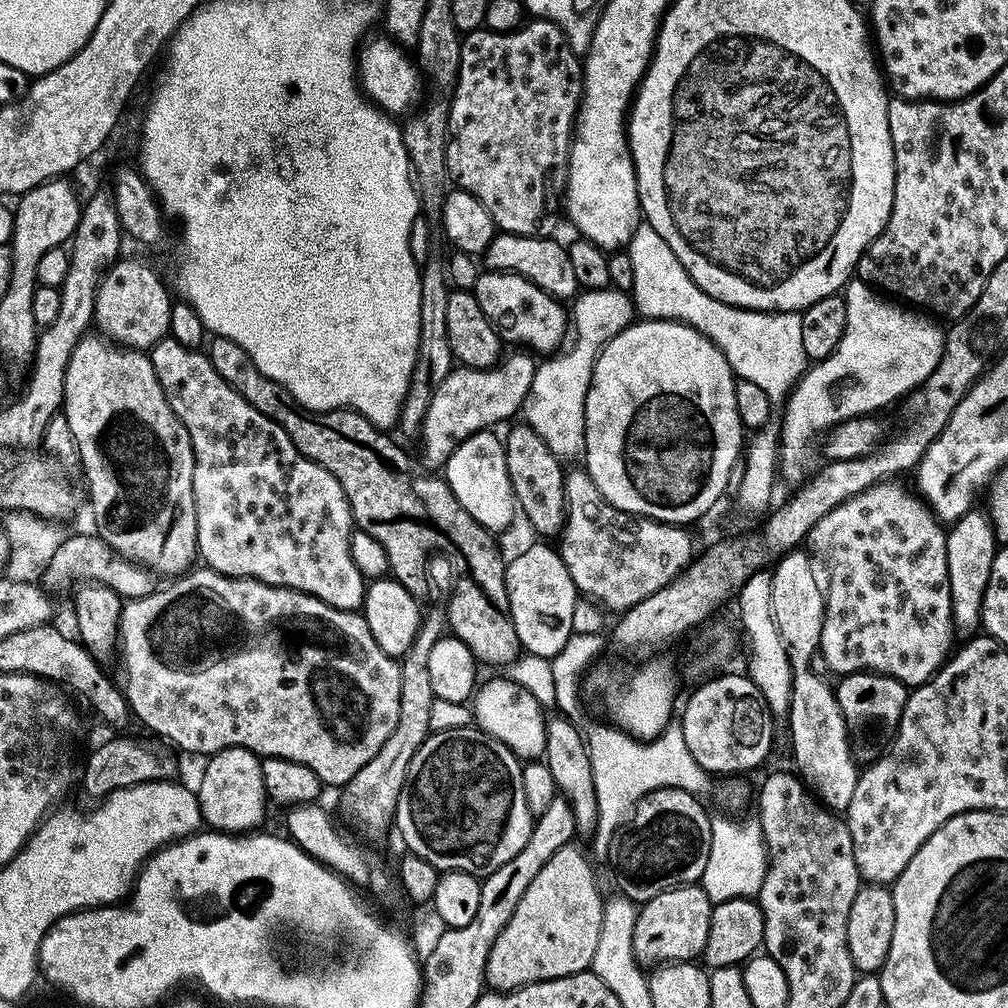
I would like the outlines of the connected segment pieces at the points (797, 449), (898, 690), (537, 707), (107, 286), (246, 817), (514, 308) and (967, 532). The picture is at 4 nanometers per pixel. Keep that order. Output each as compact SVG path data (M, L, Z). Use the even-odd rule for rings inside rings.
M859 278L849 281L844 297L847 302L846 334L839 343L838 350L830 358L815 363L799 384L795 385L786 402L786 416L783 426L780 426L778 472L781 481L794 486L793 488L808 483L819 471L820 461L818 462L816 448L812 445L814 440L846 421L878 414L876 412L896 400L905 399L933 376L934 370L941 364L942 354L945 353L947 333L937 321L884 297Z
M875 674L846 676L839 683L838 697L848 727L851 750L861 765L871 765L900 731L900 719L908 704L909 689L892 676Z
M508 678L490 681L474 696L474 720L480 731L502 742L524 762L536 762L544 756L548 729L544 714L545 709L540 703Z
M121 259L104 273L97 290L95 327L121 348L147 353L169 339L170 314L174 303L170 288L169 292L163 278L150 265L140 260Z
M245 748L222 750L211 757L204 768L198 795L200 814L209 829L225 834L252 834L270 809L266 782L262 778L262 760Z
M488 270L485 273L485 276L484 273L477 275L474 293L482 313L496 328L501 339L509 345L525 344L528 347L525 349L536 354L559 353L570 336L569 309L561 301L534 286L534 282L517 276L515 272Z
M973 510L951 525L948 532L948 570L952 591L952 622L957 633L964 638L972 638L981 631L980 610L988 589L990 574L994 568L994 558L998 551L995 527L983 511Z

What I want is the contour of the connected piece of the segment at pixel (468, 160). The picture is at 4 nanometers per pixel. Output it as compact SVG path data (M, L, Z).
M540 20L538 26L540 28L535 28L528 22L514 32L481 30L463 37L460 46L460 73L456 91L450 100L452 113L448 119L448 175L457 189L466 194L474 194L474 198L478 198L478 202L486 206L486 211L490 213L490 218L494 218L501 233L546 240L555 237L555 232L560 228L562 205L568 191L568 163L572 153L576 117L580 114L580 101L584 98L584 65L581 57L570 46L570 42L566 42L566 34L562 34L557 24L551 24L549 20Z

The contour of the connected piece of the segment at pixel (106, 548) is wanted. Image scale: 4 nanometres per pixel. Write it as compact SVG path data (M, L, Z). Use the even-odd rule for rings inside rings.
M99 535L92 536L68 536L65 539L58 554L50 562L42 575L42 584L49 593L56 592L71 593L81 582L91 582L108 587L121 597L124 602L130 600L141 600L149 596L154 591L153 573L147 568L141 568L138 564L133 564L131 560L125 560L118 555L114 549L101 540Z

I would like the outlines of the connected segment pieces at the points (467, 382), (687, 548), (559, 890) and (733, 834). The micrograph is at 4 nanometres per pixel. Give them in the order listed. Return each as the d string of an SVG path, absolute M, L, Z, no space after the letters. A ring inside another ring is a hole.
M524 354L528 356L512 356L503 361L499 366L482 370L472 369L463 366L457 367L442 382L440 389L432 395L430 410L426 414L422 425L422 437L424 436L424 464L425 469L444 470L447 466L448 459L467 439L479 432L487 432L495 429L495 424L507 425L512 415L519 413L523 409L526 398L530 394L530 386L534 386L538 360L535 355Z
M569 471L564 493L568 517L558 537L558 551L581 597L623 614L673 584L693 563L692 536L687 527L662 524L618 510L598 490L587 471Z
M569 846L558 850L545 866L545 869L534 879L534 883L530 886L530 890L526 890L526 898L522 898L522 902L518 902L518 910L514 914L514 918L510 918L510 922L506 926L506 930L502 930L502 934L498 938L498 942L494 942L494 948L488 956L488 973L486 975L486 984L491 991L494 992L517 992L519 988L525 988L531 984L541 984L542 982L550 982L551 980L561 980L562 978L570 978L577 976L591 969L594 962L594 953L598 951L598 942L602 938L602 922L604 921L605 897L600 897L600 888L596 885L596 872L593 861L590 859L589 853L584 852L577 846Z
M713 817L710 861L701 887L713 905L757 897L767 876L769 857L770 851L758 822L752 819L737 825L728 818Z

